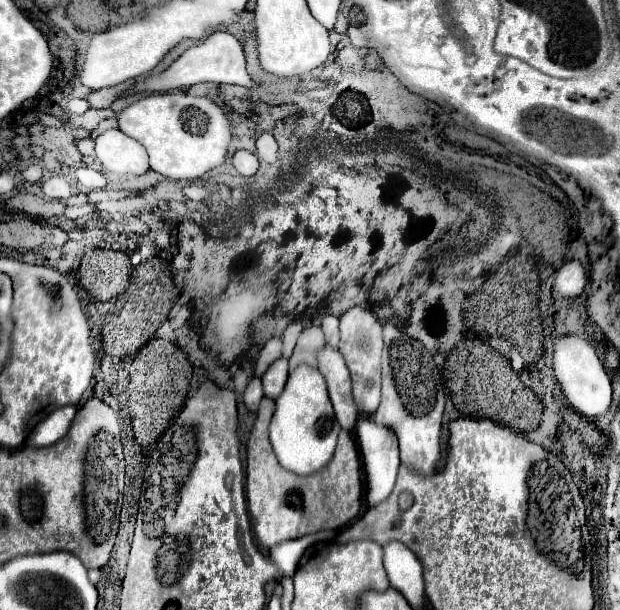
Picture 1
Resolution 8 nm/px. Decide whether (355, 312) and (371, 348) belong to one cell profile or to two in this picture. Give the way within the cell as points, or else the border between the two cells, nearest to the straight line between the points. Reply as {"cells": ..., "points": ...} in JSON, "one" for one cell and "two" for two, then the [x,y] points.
{"cells":"one","points":[[363,330]]}

